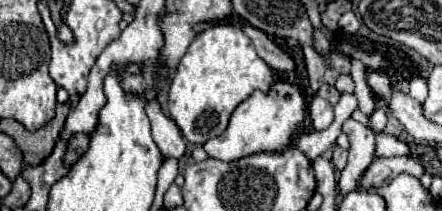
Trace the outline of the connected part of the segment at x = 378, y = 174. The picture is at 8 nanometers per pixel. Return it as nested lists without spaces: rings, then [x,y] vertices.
[[[377,157],[367,167],[367,171],[361,175],[359,187],[363,187],[363,189],[385,187],[387,183],[391,183],[391,179],[395,179],[395,175],[399,175],[403,171],[409,175],[421,177],[421,173],[425,169],[419,163],[415,163],[411,157]]]

